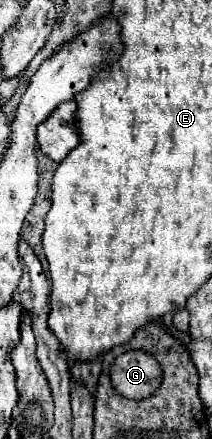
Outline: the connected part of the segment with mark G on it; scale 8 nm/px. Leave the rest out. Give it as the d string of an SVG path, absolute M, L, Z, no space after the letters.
M128 351L110 367L114 389L126 399L146 399L162 385L162 367L158 359L146 351Z

